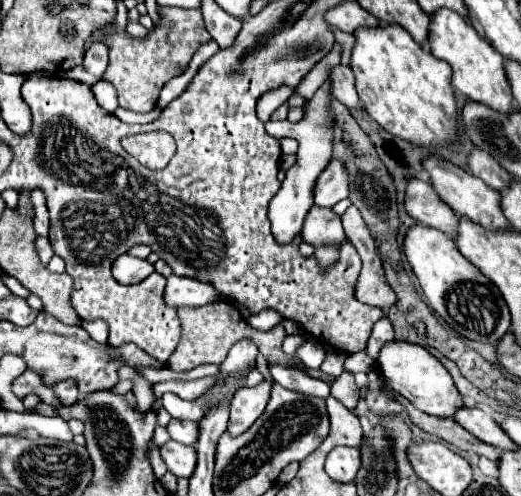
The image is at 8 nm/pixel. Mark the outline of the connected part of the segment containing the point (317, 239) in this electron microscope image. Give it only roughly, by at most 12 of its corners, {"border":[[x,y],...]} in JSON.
{"border":[[311,207],[301,241],[311,247],[347,243],[341,219]]}

